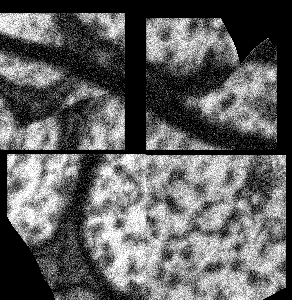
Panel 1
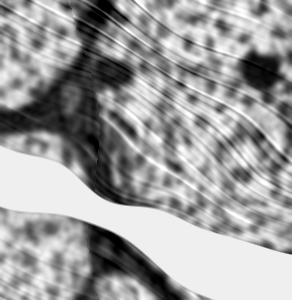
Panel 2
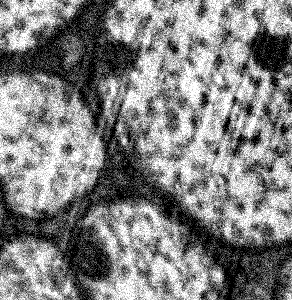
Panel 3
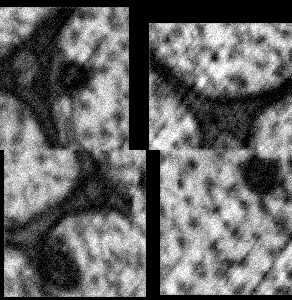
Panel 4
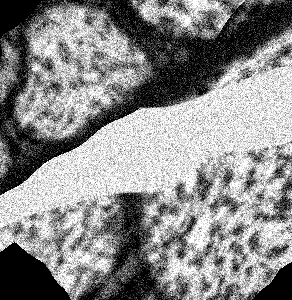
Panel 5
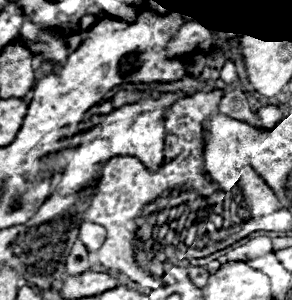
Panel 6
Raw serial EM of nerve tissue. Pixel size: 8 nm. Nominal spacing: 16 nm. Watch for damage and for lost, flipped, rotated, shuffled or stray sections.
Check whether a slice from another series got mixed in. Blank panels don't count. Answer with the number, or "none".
6

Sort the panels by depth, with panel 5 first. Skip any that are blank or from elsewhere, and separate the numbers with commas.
5, 4, 3, 1, 2

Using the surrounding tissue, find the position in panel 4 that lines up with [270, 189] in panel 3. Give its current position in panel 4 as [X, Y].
[245, 41]

